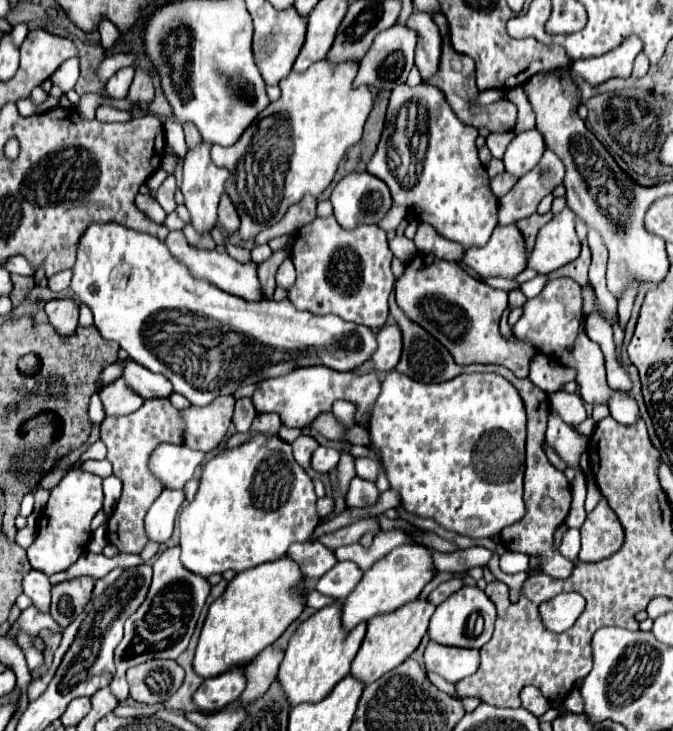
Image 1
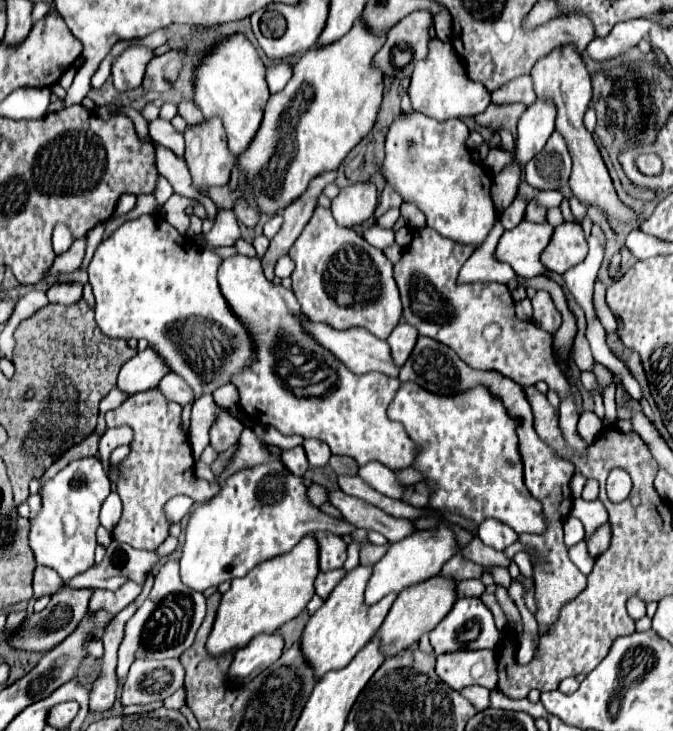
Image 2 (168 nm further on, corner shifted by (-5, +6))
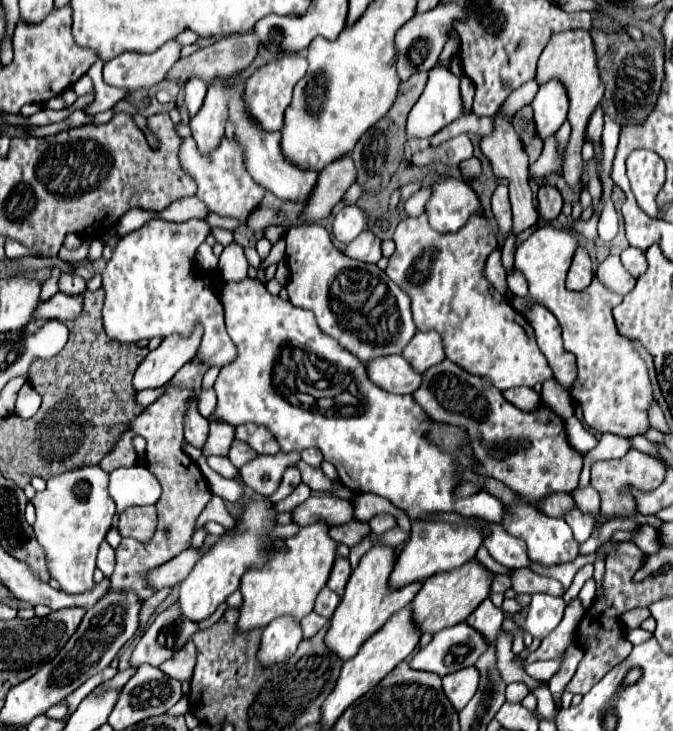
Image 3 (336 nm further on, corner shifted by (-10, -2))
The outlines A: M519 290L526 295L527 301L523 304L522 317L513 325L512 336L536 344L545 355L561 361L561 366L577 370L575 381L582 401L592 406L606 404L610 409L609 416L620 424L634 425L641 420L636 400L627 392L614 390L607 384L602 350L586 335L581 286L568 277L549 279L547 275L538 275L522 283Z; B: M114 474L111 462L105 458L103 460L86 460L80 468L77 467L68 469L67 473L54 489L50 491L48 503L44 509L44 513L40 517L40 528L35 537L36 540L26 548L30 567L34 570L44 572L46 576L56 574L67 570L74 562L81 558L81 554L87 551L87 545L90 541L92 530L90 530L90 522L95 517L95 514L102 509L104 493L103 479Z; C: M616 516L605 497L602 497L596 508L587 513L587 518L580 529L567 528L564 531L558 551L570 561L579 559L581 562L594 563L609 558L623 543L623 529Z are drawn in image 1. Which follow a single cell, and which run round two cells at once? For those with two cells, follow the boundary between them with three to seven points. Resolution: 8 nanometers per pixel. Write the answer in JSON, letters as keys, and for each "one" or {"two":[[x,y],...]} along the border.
{"A":{"two":[[549,279],[535,296],[527,299]]},"B":{"two":[[79,469],[91,471],[103,478]]},"C":{"two":[[579,529],[580,547],[577,553],[578,558]]}}

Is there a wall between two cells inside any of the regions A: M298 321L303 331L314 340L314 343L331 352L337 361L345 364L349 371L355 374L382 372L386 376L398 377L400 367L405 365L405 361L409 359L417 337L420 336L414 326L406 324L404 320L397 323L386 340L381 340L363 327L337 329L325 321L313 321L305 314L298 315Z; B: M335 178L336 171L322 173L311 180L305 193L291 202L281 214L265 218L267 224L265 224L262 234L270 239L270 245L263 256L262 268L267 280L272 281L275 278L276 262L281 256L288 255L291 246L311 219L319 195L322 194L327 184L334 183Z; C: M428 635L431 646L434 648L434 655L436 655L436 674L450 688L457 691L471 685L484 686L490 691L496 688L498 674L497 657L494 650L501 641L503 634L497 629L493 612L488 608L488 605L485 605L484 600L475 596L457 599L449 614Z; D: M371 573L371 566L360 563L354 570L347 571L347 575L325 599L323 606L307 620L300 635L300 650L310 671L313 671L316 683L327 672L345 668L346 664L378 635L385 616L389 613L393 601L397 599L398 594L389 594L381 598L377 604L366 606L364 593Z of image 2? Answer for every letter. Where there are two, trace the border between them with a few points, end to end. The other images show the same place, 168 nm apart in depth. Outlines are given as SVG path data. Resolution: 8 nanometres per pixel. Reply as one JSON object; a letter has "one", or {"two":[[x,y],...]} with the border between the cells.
{"A":{"two":[[386,340],[392,361],[399,367]]},"B":{"two":[[281,214],[283,220],[272,239]]},"C":{"two":[[493,651],[488,648],[458,649],[436,655]]},"D":"one"}

